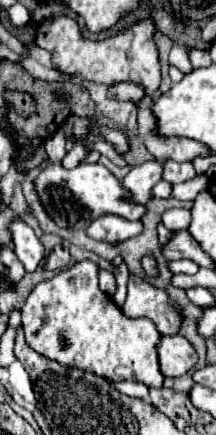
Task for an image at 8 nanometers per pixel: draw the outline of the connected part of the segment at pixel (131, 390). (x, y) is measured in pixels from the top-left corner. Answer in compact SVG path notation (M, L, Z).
M116 382L114 384L122 394L126 396L136 396L136 398L146 399L149 396L149 388L140 382Z

